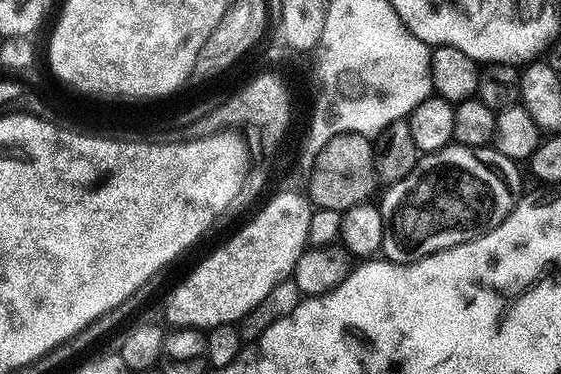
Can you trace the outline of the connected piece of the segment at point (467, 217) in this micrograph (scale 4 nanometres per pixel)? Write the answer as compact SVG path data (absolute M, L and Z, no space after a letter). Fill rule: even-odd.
M450 145L422 154L418 158L415 169L411 169L411 173L407 173L407 177L403 177L397 183L390 183L384 188L385 196L379 199L381 216L383 217L383 245L380 254L388 259L391 263L414 263L423 257L427 257L431 253L439 253L443 249L451 249L455 245L463 245L470 243L473 239L478 239L481 235L486 235L491 229L495 229L495 225L499 225L513 212L515 206L515 198L513 199L513 187L517 187L521 183L521 171L514 160L503 157L503 153L499 153L492 146L483 147L478 150L476 147L462 147L460 145Z

